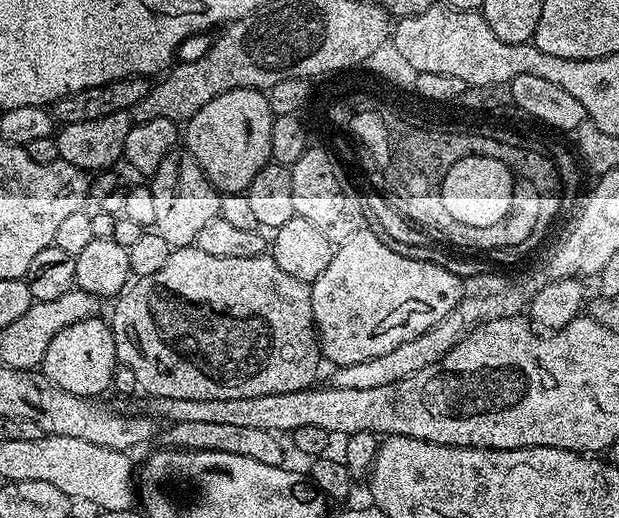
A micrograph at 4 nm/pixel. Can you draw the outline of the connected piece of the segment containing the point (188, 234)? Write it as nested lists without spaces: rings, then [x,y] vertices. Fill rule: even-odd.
[[[173,150],[162,158],[162,166],[150,177],[155,217],[152,228],[173,250],[195,245],[198,233],[220,215],[221,193],[206,178],[202,166],[186,150]]]

